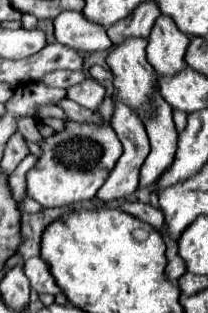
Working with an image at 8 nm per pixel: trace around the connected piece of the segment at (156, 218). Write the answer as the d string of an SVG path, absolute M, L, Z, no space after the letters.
M123 201L121 203L121 209L125 213L129 213L129 215L133 215L133 217L137 217L137 219L153 225L153 229L157 229L161 235L165 235L165 223L163 223L165 219L161 217L161 211L159 209L155 209L151 205L145 205L145 203L139 203L139 201L135 201L135 203Z

